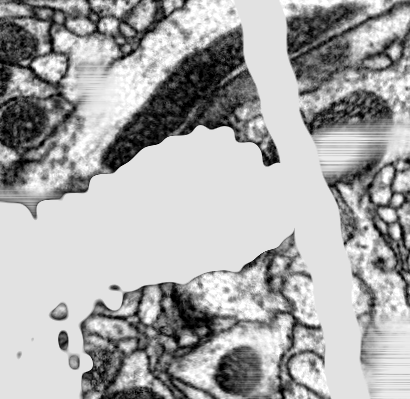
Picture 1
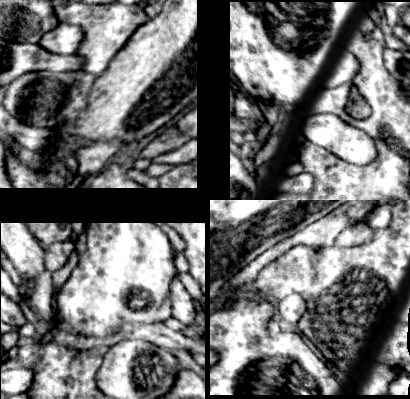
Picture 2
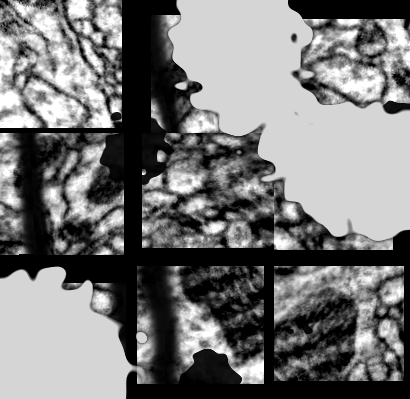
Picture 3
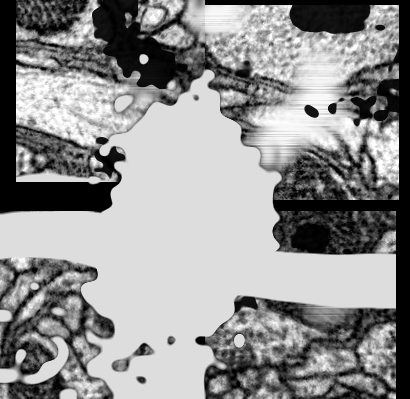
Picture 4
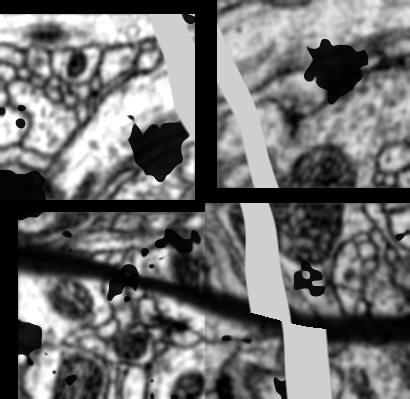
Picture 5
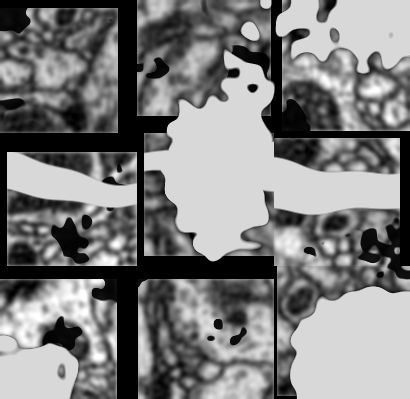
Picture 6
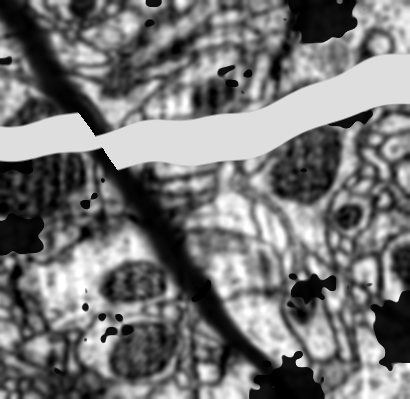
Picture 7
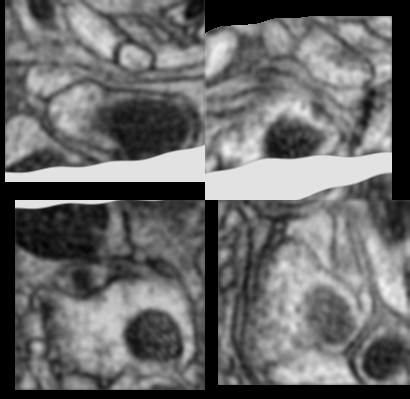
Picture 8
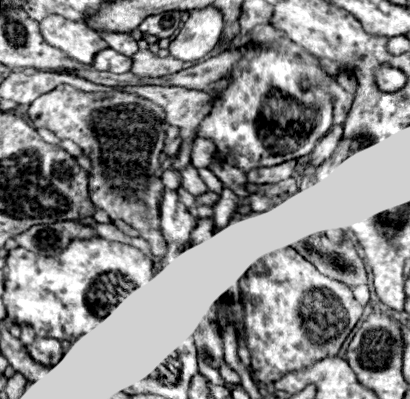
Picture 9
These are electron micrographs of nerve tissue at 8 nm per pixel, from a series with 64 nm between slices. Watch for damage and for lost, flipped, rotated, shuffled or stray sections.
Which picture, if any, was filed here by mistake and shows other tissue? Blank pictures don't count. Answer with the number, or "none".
4

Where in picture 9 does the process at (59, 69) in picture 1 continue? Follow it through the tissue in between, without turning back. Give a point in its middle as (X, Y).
(109, 60)

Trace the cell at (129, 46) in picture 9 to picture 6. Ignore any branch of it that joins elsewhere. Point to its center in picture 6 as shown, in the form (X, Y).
(1, 37)

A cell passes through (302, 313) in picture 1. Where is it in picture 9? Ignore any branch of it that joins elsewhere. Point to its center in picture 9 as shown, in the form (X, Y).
(375, 354)

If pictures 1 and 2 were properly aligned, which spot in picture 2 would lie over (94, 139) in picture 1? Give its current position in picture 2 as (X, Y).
(111, 109)

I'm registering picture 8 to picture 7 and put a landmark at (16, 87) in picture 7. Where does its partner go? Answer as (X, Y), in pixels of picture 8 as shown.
(32, 133)

